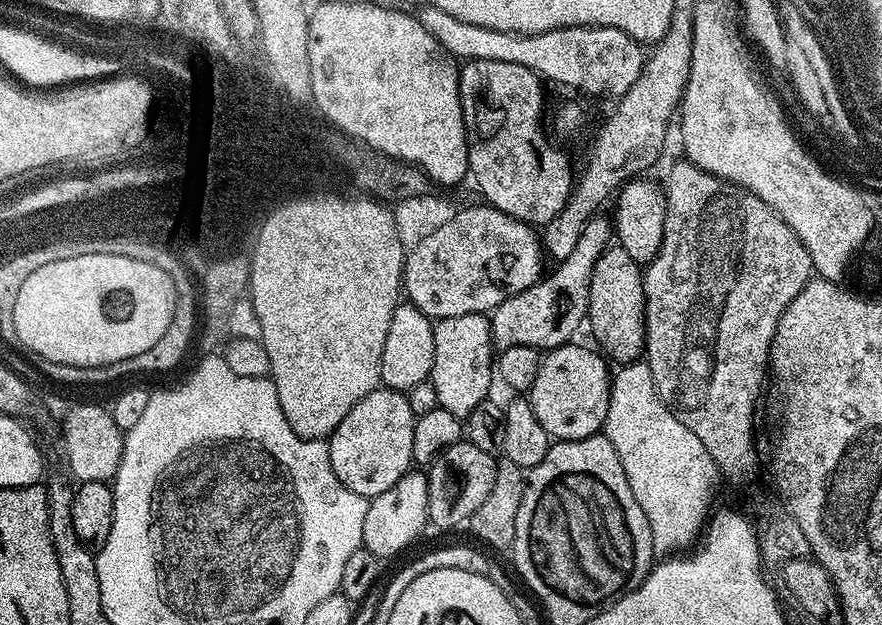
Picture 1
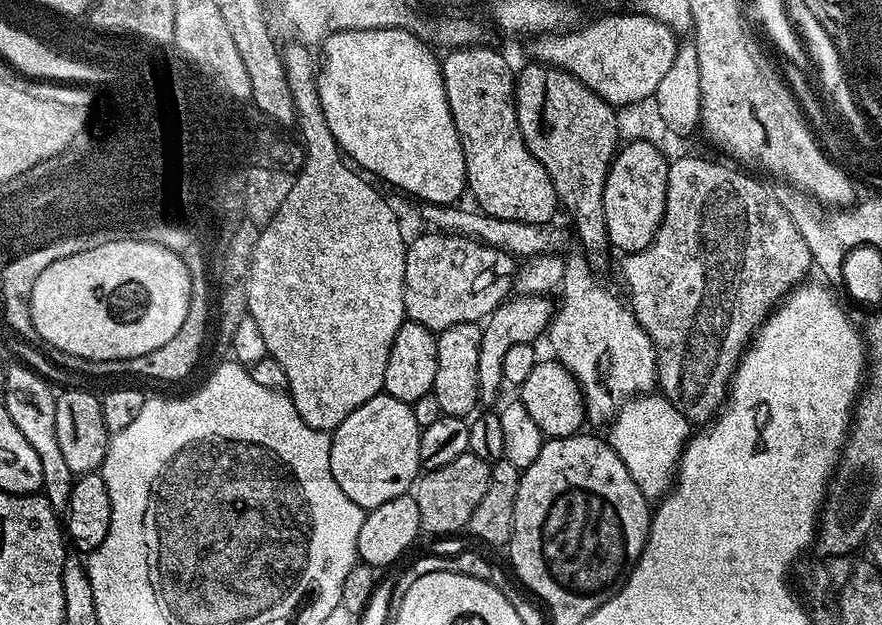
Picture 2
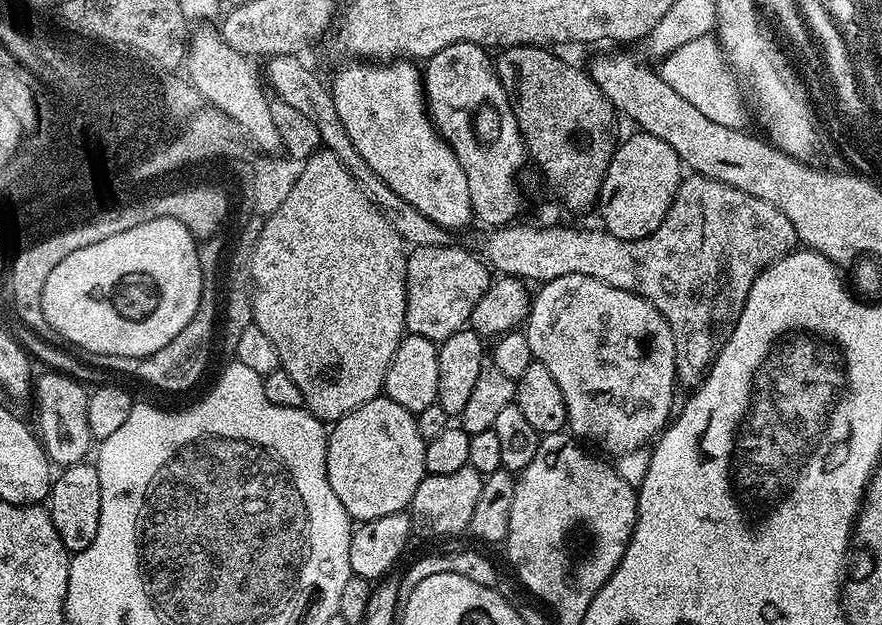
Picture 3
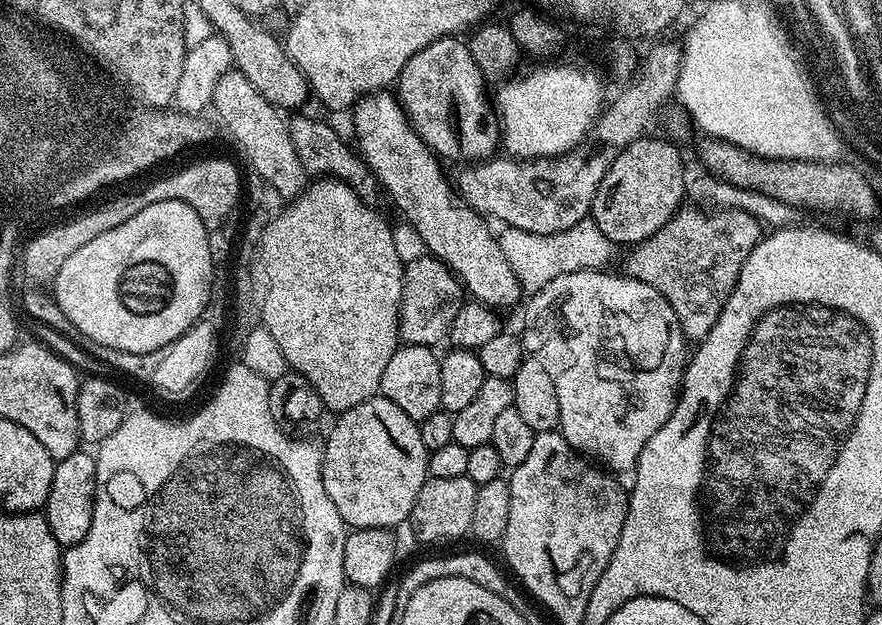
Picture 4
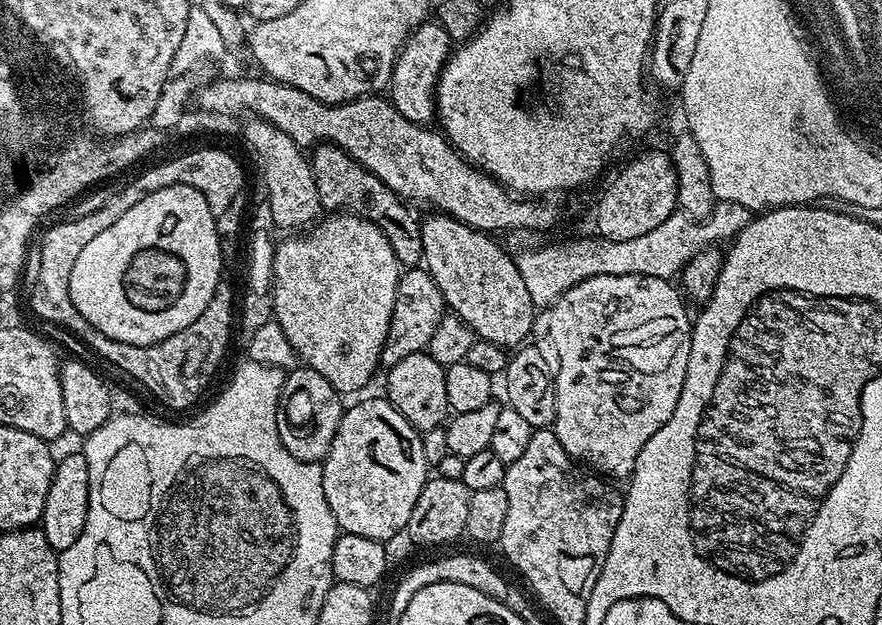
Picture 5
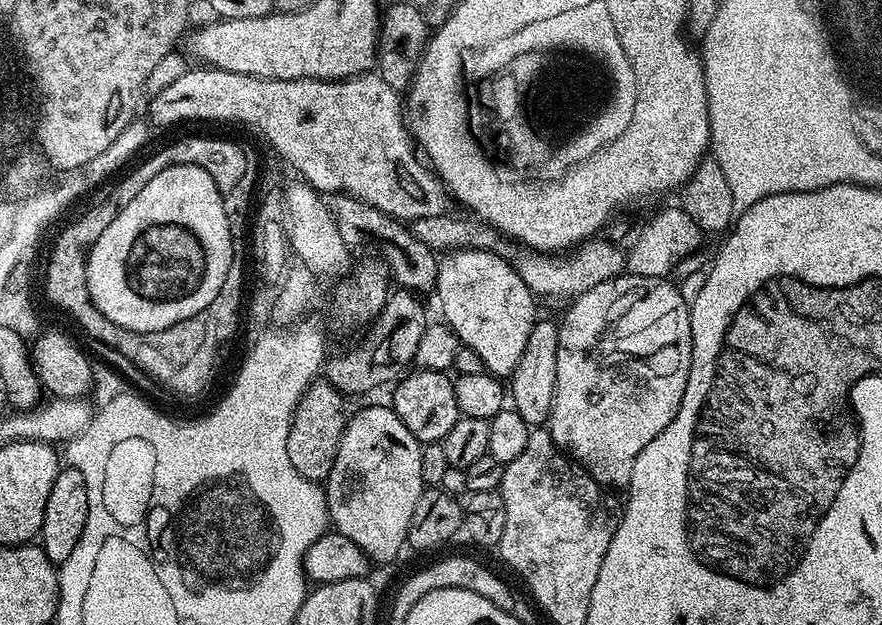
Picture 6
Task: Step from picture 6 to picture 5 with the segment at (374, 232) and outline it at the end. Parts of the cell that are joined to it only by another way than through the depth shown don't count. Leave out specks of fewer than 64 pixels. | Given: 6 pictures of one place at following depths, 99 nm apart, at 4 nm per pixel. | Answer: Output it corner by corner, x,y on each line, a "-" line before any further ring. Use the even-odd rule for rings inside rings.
327,142
317,144
311,149
310,163
314,182
318,186
321,209
332,214
343,210
345,213
374,222
374,226
378,226
378,230
386,234
386,242
394,246
394,254
401,265
416,266
423,261
420,220
408,209
411,207
401,200
398,194
394,194
394,190
390,190
386,182
382,182
382,178
370,174
370,170
366,170
366,166
350,158
350,154

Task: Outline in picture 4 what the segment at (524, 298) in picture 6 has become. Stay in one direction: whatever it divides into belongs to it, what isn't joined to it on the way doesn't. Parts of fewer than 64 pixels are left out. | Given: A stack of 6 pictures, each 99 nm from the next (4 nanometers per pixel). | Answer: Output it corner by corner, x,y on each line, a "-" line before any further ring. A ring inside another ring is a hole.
381,90
362,96
350,112
356,127
355,143
368,169
375,174
381,189
388,191
409,226
420,235
428,247
427,255
441,260
460,279
465,293
475,303
493,310
514,307
522,297
522,289
514,270
510,270
510,262
506,262
506,254
502,254
497,233
491,232
489,221
462,199
450,176
444,173
445,165
412,129
399,99
388,94

